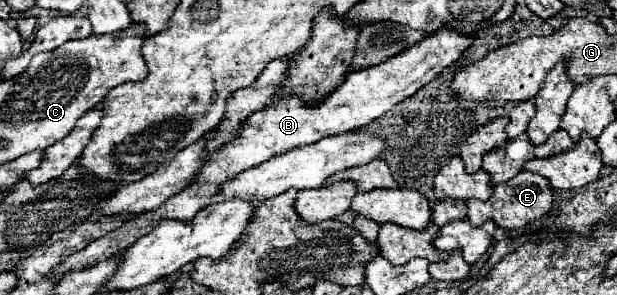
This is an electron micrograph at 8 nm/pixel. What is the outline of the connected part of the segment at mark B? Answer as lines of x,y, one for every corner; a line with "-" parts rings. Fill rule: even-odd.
440,28
430,38
424,38
420,44
396,54
394,58
388,58
386,62
348,74
344,84
318,106
304,106
298,96
290,96
274,102
268,110
264,108
252,114
250,122
246,122
246,126
242,126
242,130
238,130
238,134
226,146
218,148
218,158
202,166
202,174
198,174
198,182
194,182
194,186
186,186
182,194
174,194
160,208
134,216
126,220
120,228
90,242
84,250
72,254
70,258
66,258
66,262
54,266
50,276
62,276
70,270
84,270
106,258
122,254
134,240
146,236
160,220
192,220
204,206
210,204
210,198
218,194
222,182
232,180
240,172
266,162
266,158
272,158
274,154
284,154
284,150
314,144
320,138
344,134
370,124
372,120
388,112
396,104
396,100
410,98
416,90
426,86
436,74
454,64
470,44
472,36
464,36
452,28

